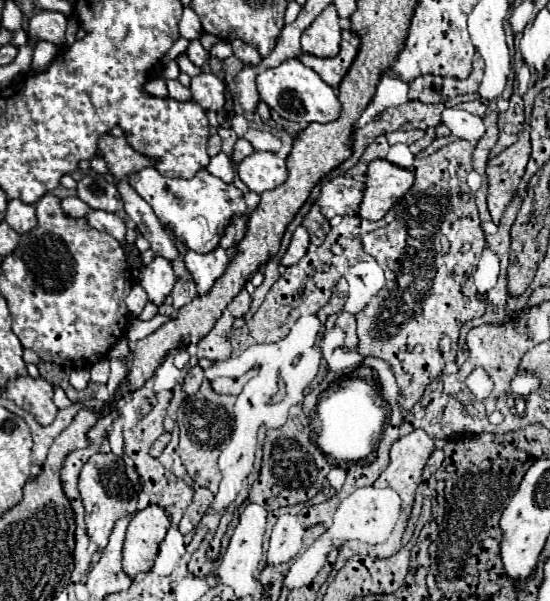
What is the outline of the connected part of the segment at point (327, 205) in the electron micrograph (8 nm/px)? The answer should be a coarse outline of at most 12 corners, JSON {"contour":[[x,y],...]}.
{"contour":[[350,176],[324,182],[316,204],[326,218],[356,214],[364,184]]}

